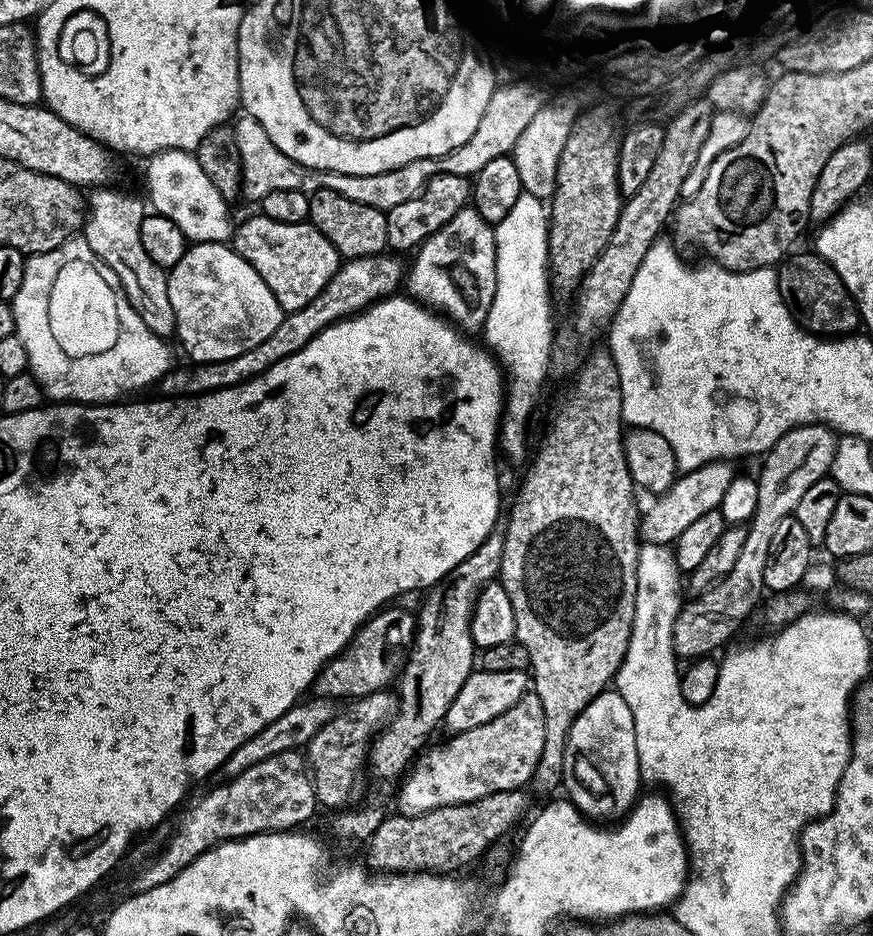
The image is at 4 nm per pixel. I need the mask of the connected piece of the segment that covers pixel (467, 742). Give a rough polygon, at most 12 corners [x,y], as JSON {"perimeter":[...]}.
{"perimeter":[[535,692],[425,751],[399,785],[420,816],[523,789],[544,749]]}

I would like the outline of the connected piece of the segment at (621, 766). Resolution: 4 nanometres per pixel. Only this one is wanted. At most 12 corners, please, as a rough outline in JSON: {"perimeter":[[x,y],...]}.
{"perimeter":[[599,692],[568,731],[567,799],[631,812],[642,777],[630,706]]}

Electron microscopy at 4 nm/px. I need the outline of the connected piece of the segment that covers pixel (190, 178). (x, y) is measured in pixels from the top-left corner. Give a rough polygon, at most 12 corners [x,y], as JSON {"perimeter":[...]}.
{"perimeter":[[177,148],[147,157],[155,215],[185,241],[231,241],[229,201]]}

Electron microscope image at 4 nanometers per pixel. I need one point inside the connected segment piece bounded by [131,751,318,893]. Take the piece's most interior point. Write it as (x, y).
(277, 794)

